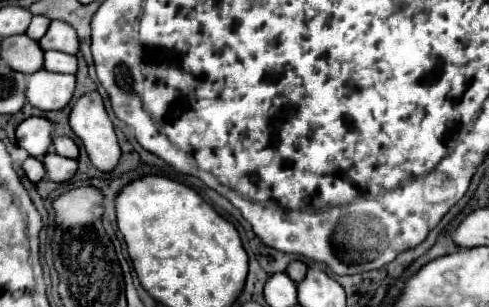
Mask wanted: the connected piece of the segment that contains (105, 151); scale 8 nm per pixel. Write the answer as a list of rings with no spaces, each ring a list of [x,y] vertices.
[[[98,92],[76,100],[70,112],[70,128],[82,140],[84,148],[88,148],[88,158],[98,170],[110,172],[118,164],[120,146]]]

